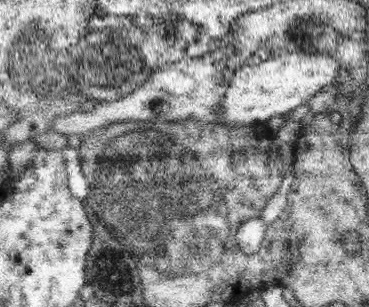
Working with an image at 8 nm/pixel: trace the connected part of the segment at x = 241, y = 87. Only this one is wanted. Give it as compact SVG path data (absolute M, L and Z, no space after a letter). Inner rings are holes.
M292 52L270 55L258 65L244 64L235 72L222 101L214 107L215 122L228 129L244 128L308 106L319 91L338 77L340 67L341 63L330 55Z

